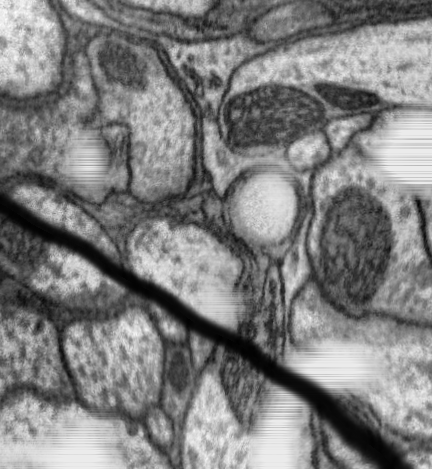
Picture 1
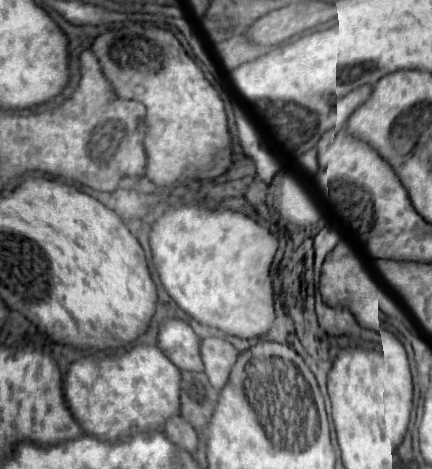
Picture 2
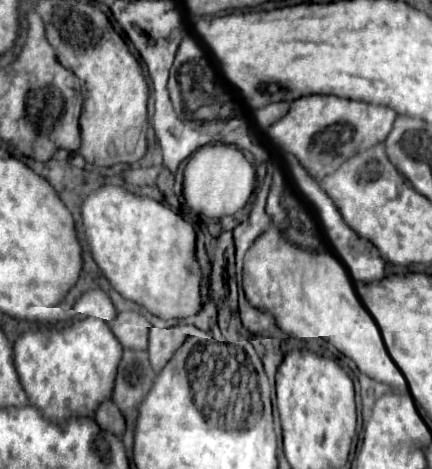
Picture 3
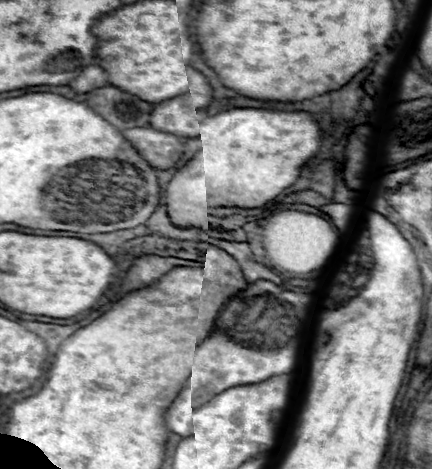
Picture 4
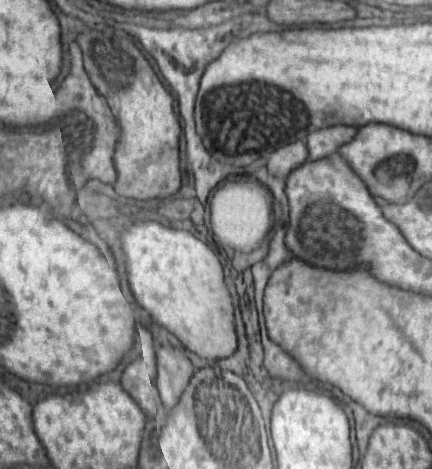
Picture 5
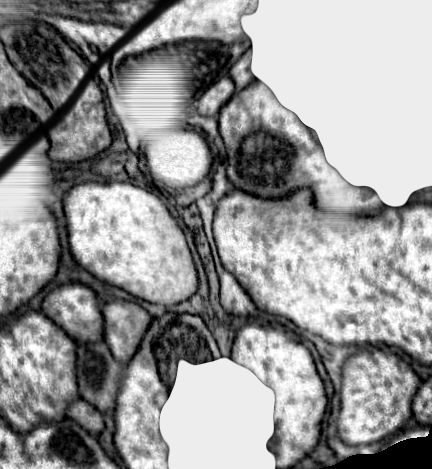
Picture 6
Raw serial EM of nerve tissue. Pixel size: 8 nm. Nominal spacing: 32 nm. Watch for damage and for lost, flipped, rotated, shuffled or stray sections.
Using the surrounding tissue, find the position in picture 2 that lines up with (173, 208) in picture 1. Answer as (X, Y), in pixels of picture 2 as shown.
(203, 190)

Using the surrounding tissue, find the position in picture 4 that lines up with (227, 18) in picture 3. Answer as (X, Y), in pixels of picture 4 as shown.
(416, 314)

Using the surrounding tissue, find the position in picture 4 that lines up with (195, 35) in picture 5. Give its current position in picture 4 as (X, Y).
(424, 215)

